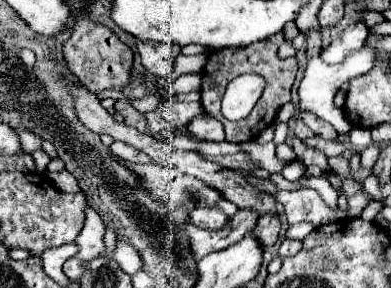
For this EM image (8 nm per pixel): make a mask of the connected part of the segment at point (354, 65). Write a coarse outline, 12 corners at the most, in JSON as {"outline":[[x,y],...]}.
{"outline":[[367,46],[345,62],[311,58],[301,82],[299,108],[349,134],[351,122],[333,104],[345,82],[369,72]]}

